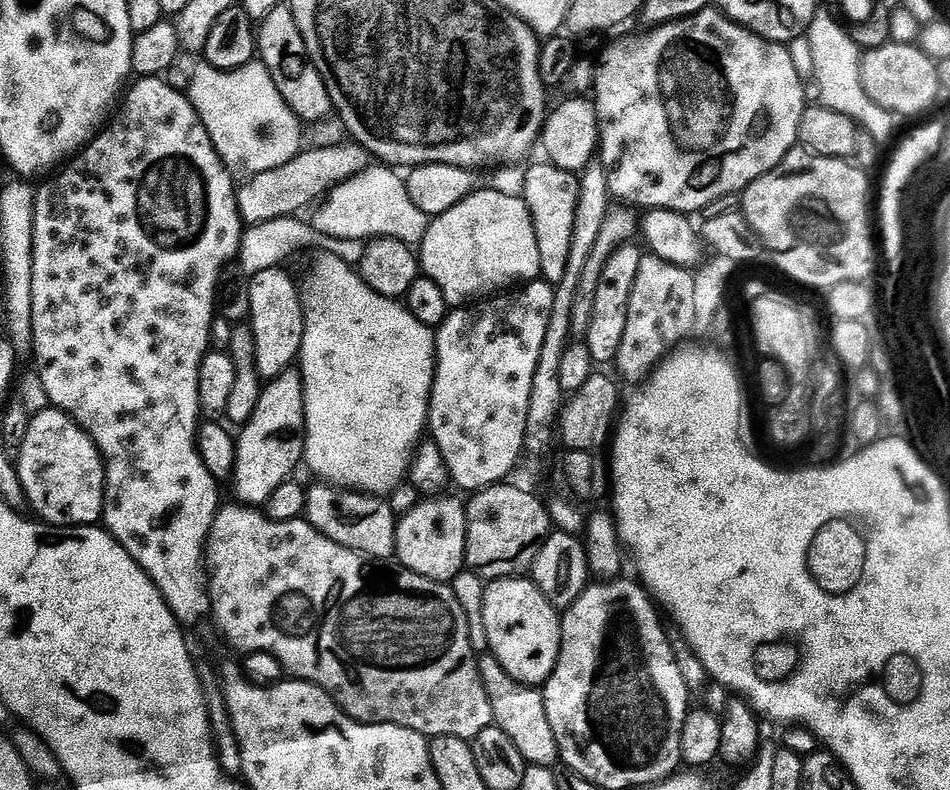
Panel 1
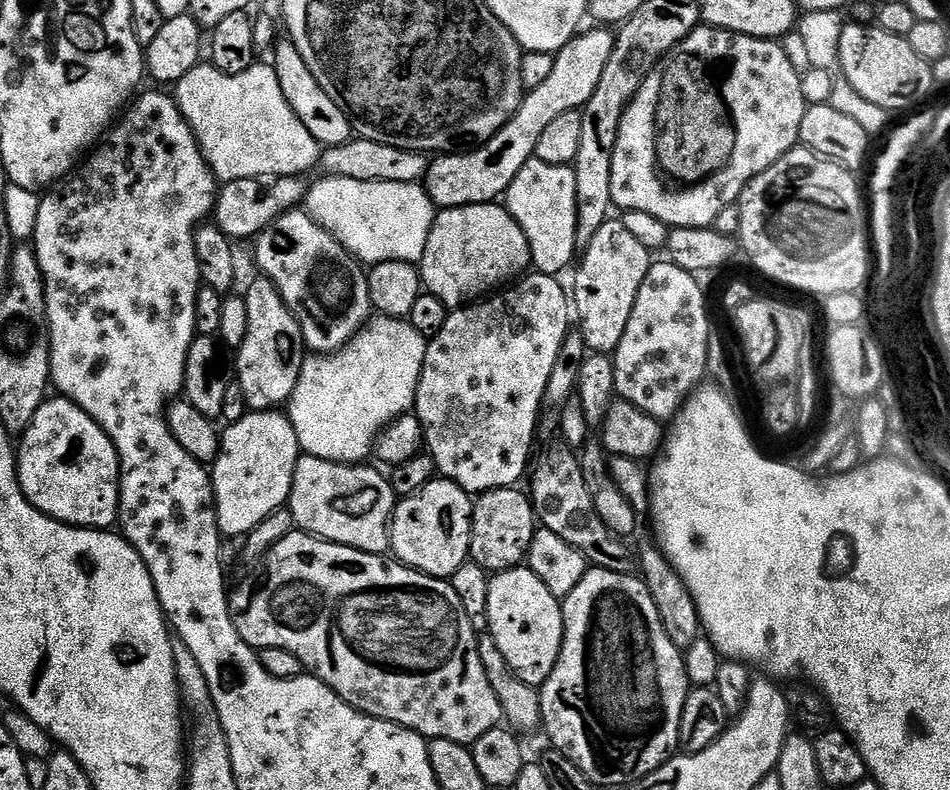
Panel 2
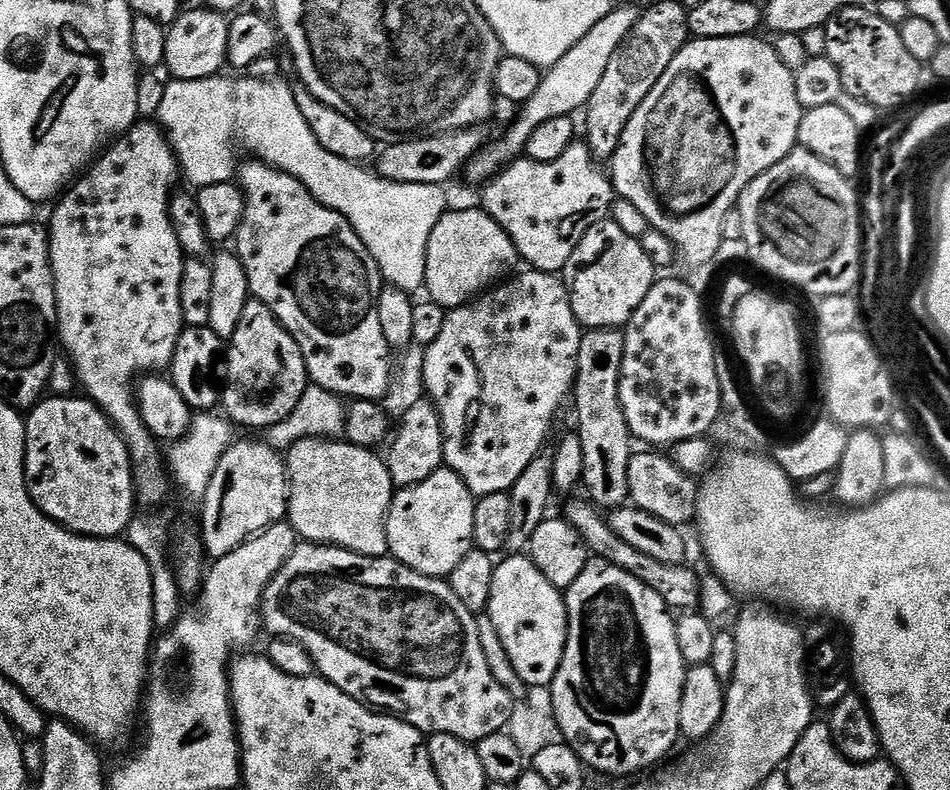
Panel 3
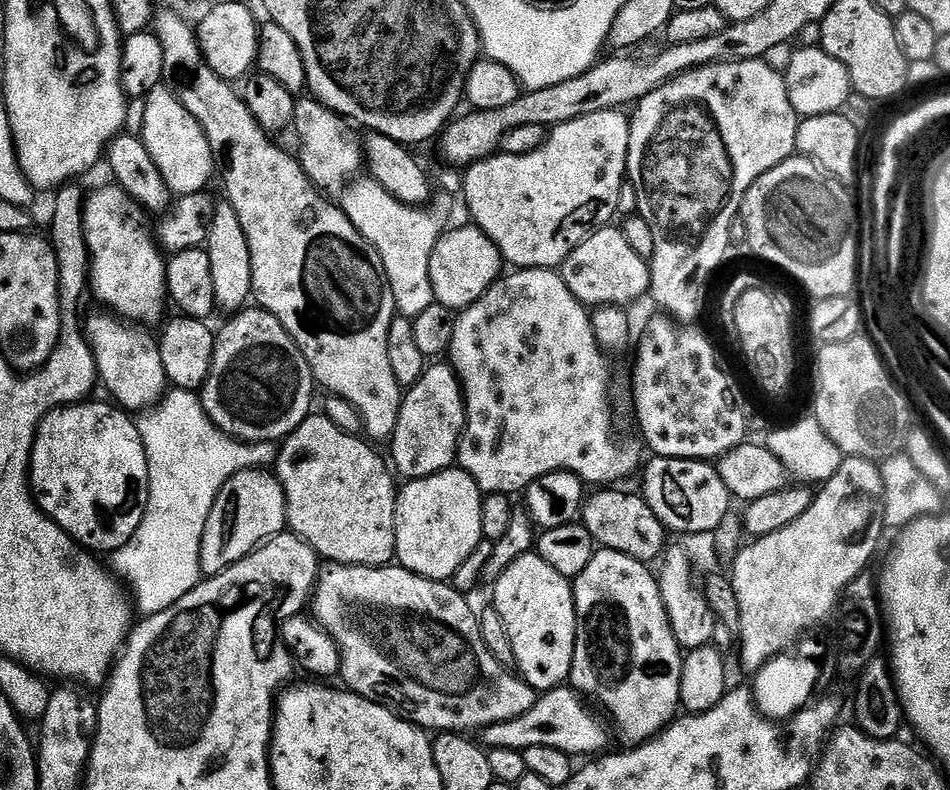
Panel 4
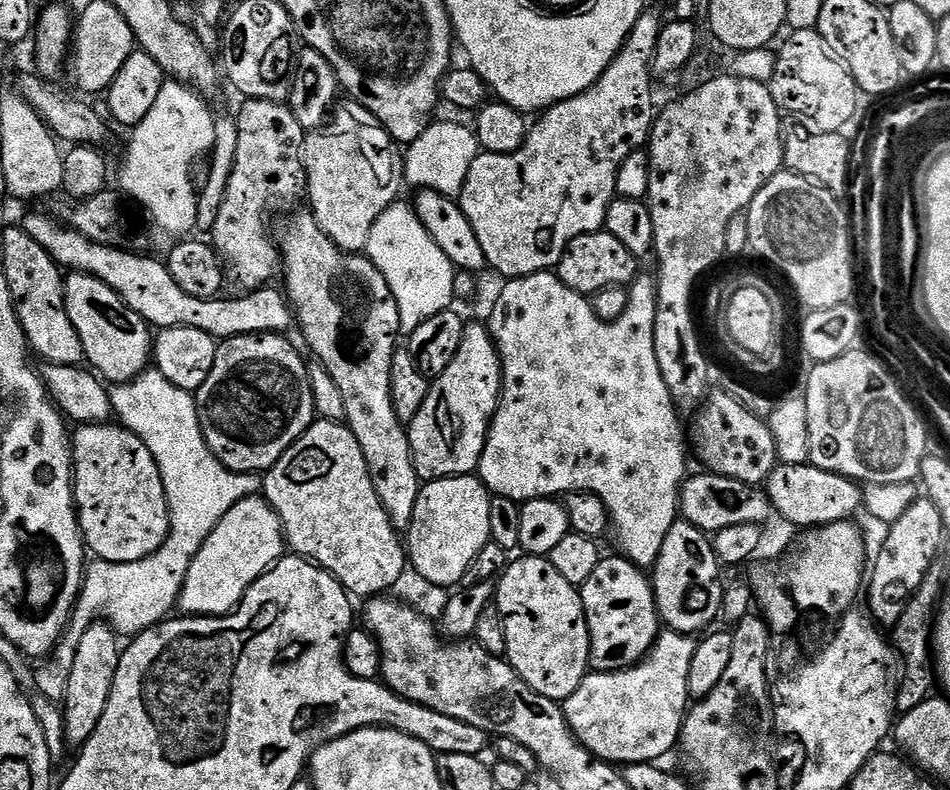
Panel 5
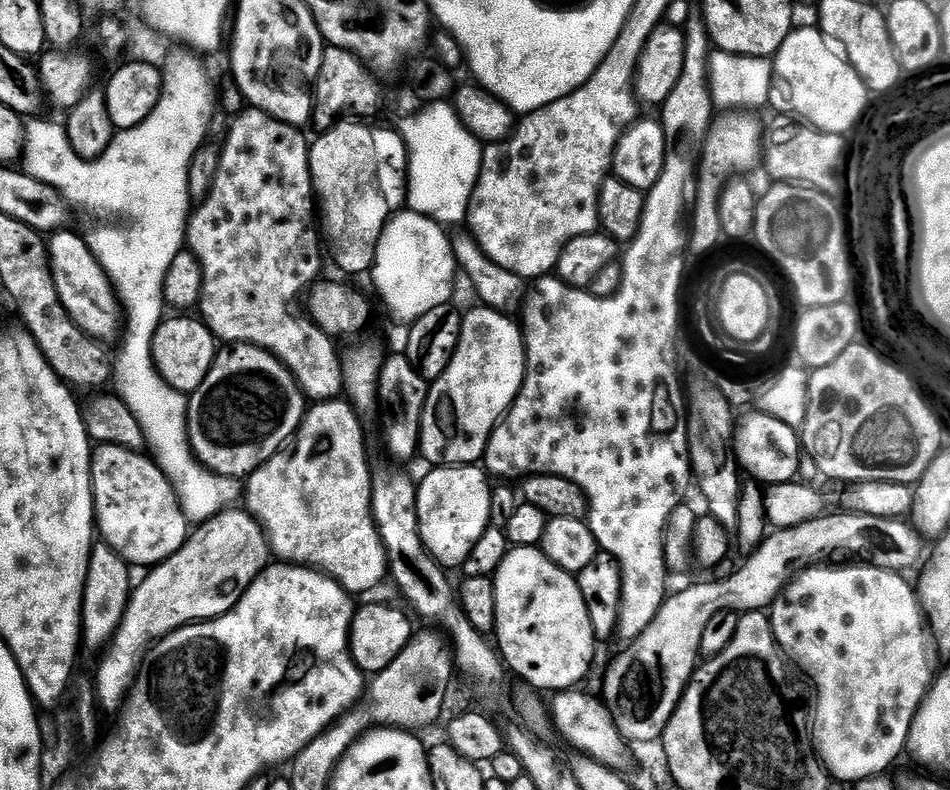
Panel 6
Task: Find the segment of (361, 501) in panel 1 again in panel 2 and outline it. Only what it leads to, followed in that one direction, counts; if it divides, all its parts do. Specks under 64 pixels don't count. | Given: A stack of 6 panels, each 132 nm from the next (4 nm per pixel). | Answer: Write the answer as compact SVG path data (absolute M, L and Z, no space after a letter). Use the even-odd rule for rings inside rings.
M301 455L286 505L296 528L332 544L357 548L371 556L384 556L392 547L390 525L398 497L391 479L383 476L379 467L368 466L364 462L339 464L317 456Z

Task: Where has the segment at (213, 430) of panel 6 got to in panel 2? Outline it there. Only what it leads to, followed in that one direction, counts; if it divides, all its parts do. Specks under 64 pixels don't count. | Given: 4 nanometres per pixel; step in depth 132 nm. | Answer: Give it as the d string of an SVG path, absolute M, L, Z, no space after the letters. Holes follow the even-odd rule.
M259 278L243 293L249 326L246 338L235 353L235 379L253 412L270 412L287 405L300 384L300 371L306 359L304 336L282 294L266 278Z

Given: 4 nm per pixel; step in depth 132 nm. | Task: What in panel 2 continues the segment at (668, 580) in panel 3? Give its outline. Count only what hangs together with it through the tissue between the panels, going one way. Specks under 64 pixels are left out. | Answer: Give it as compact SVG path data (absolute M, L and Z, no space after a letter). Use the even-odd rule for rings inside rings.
M558 442L547 448L544 463L538 468L540 476L532 480L533 507L537 519L543 527L554 531L554 534L583 553L593 567L633 575L638 568L637 557L628 556L625 539L614 534L594 510L594 500L589 494L587 475L576 456L577 453L565 442Z

